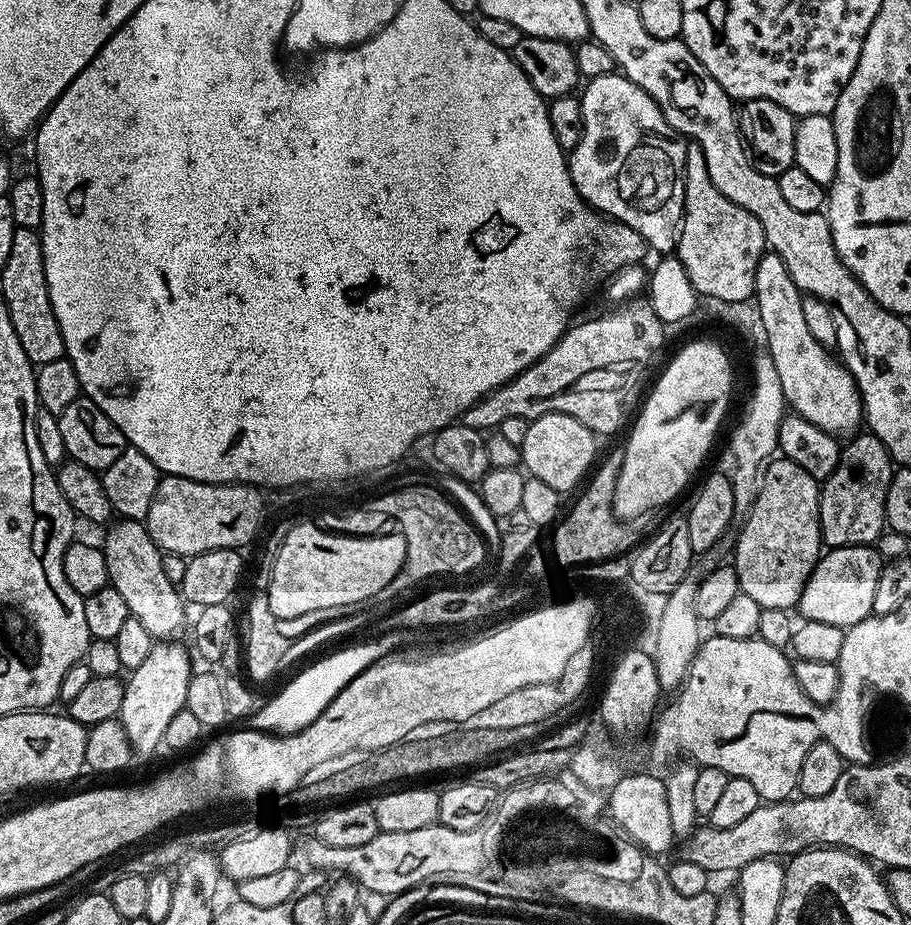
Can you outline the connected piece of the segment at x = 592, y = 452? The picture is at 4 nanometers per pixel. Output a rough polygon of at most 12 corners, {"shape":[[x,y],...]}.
{"shape":[[546,414],[520,445],[529,477],[568,494],[589,475],[597,437]]}

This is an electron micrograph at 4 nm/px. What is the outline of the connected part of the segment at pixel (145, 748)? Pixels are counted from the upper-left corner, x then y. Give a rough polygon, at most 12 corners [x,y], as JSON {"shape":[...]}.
{"shape":[[153,643],[127,673],[118,719],[133,753],[185,708],[189,649]]}

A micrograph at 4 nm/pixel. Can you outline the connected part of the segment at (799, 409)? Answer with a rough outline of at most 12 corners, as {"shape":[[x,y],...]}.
{"shape":[[765,251],[754,297],[785,405],[833,434],[864,404],[810,334],[786,262]]}

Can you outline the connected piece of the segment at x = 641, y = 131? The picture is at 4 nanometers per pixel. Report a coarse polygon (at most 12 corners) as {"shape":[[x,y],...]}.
{"shape":[[622,74],[579,93],[590,208],[675,253],[689,141]]}

